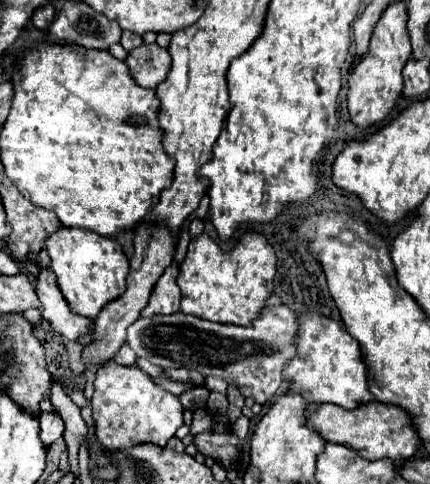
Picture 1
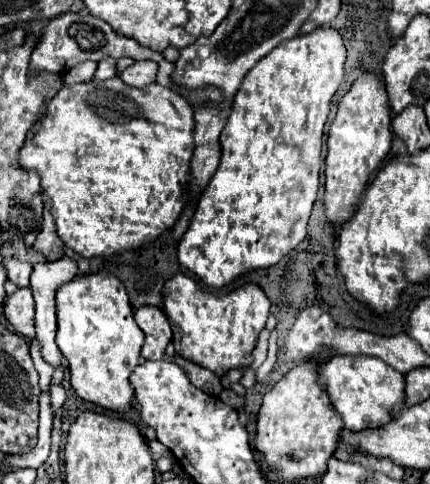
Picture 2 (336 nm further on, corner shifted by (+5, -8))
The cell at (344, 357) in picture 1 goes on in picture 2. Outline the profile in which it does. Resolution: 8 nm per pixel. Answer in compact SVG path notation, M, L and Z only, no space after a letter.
M332 356L324 364L318 366L318 384L326 390L332 406L344 420L344 428L350 430L366 430L388 424L406 404L404 404L404 374L390 368L378 358L372 356Z

